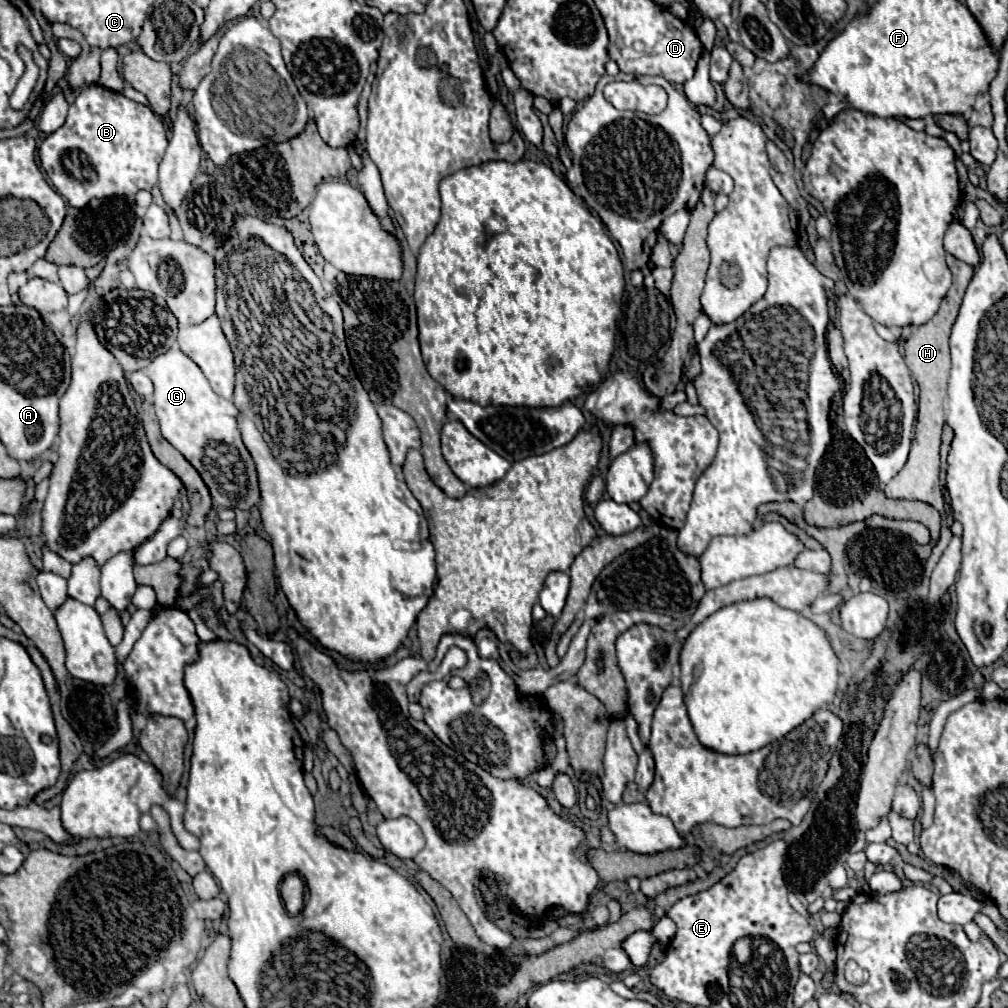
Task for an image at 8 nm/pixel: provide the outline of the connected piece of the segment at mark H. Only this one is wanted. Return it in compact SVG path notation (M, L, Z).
M946 255L946 263L948 263L948 267L954 275L954 283L952 283L948 295L944 297L944 301L940 305L940 311L926 325L908 329L908 337L904 337L904 343L902 343L904 361L910 367L912 377L916 379L916 383L920 387L918 423L916 423L916 429L914 429L914 441L912 441L912 449L910 449L910 455L908 455L908 461L906 461L904 469L884 487L884 493L892 499L924 501L924 503L934 505L940 513L944 513L943 485L940 479L940 446L942 427L944 427L946 381L948 381L948 373L950 373L948 339L950 339L952 325L958 317L958 309L960 309L964 291L966 291L968 283L972 281L972 275L974 275L974 269L968 263L964 263L964 261L960 261L952 255Z

